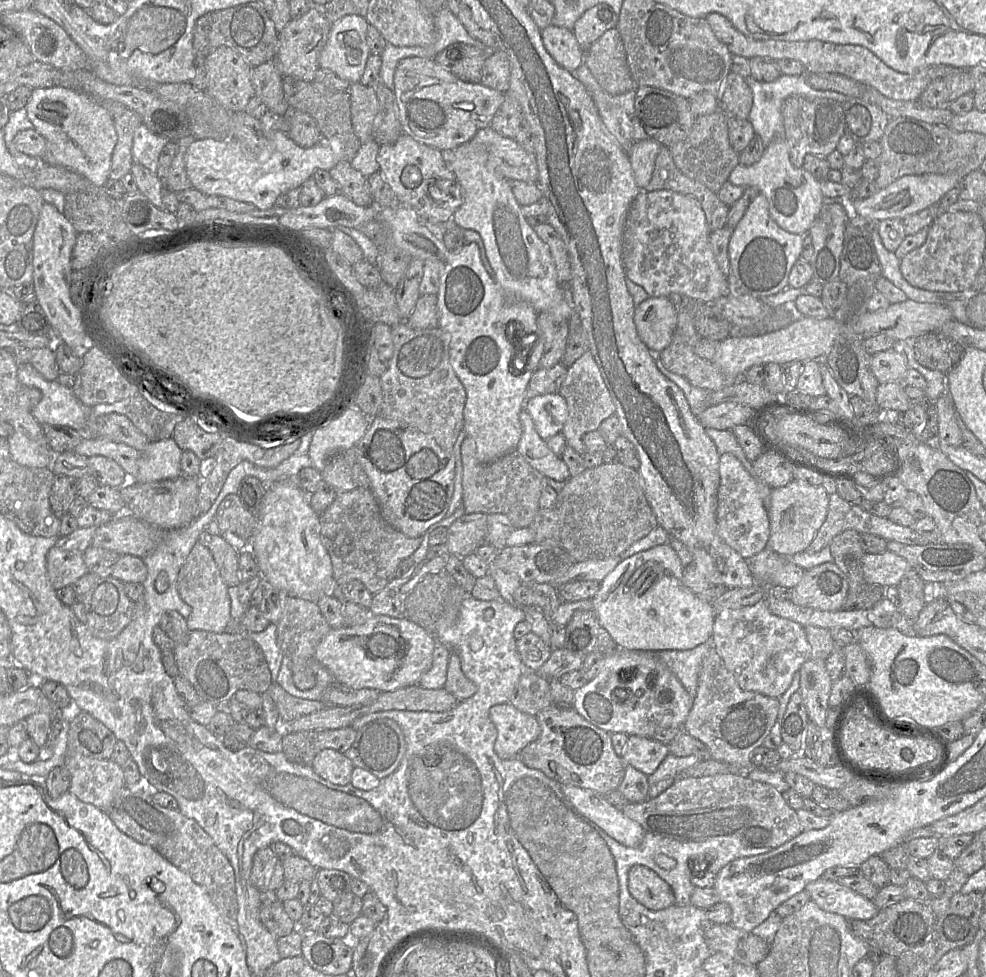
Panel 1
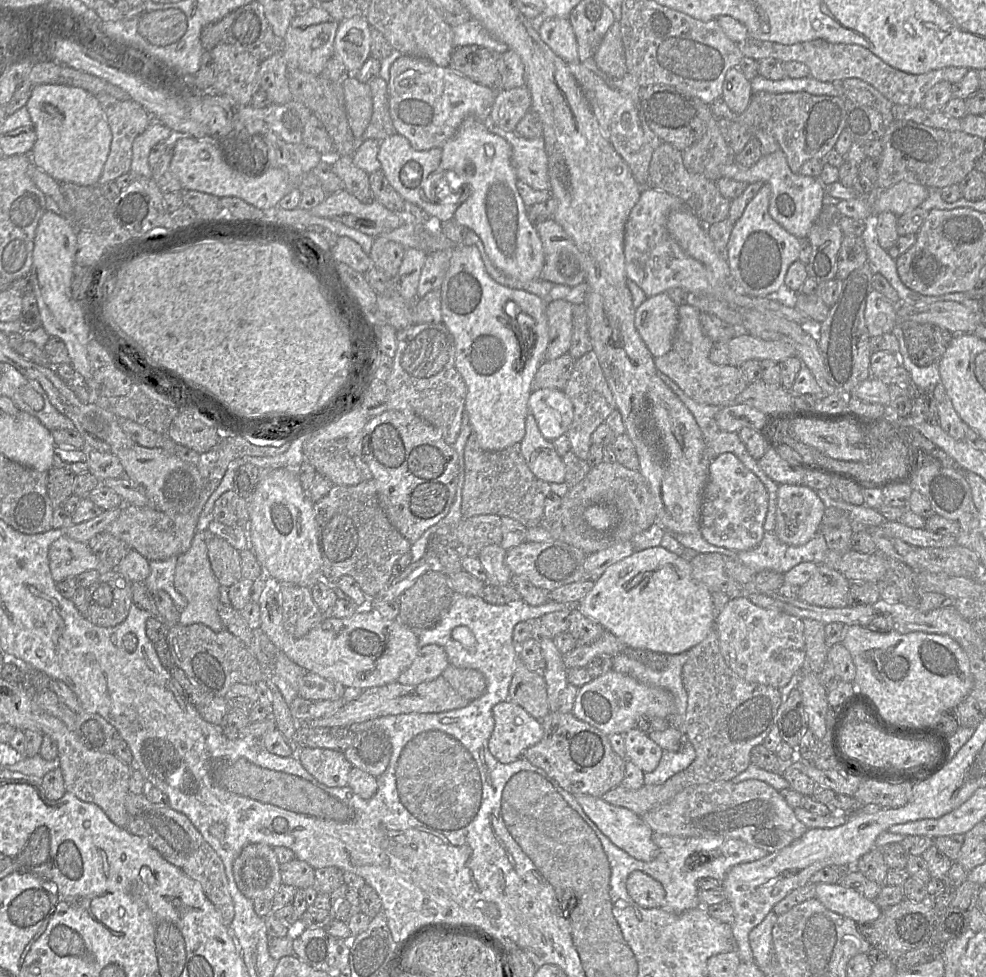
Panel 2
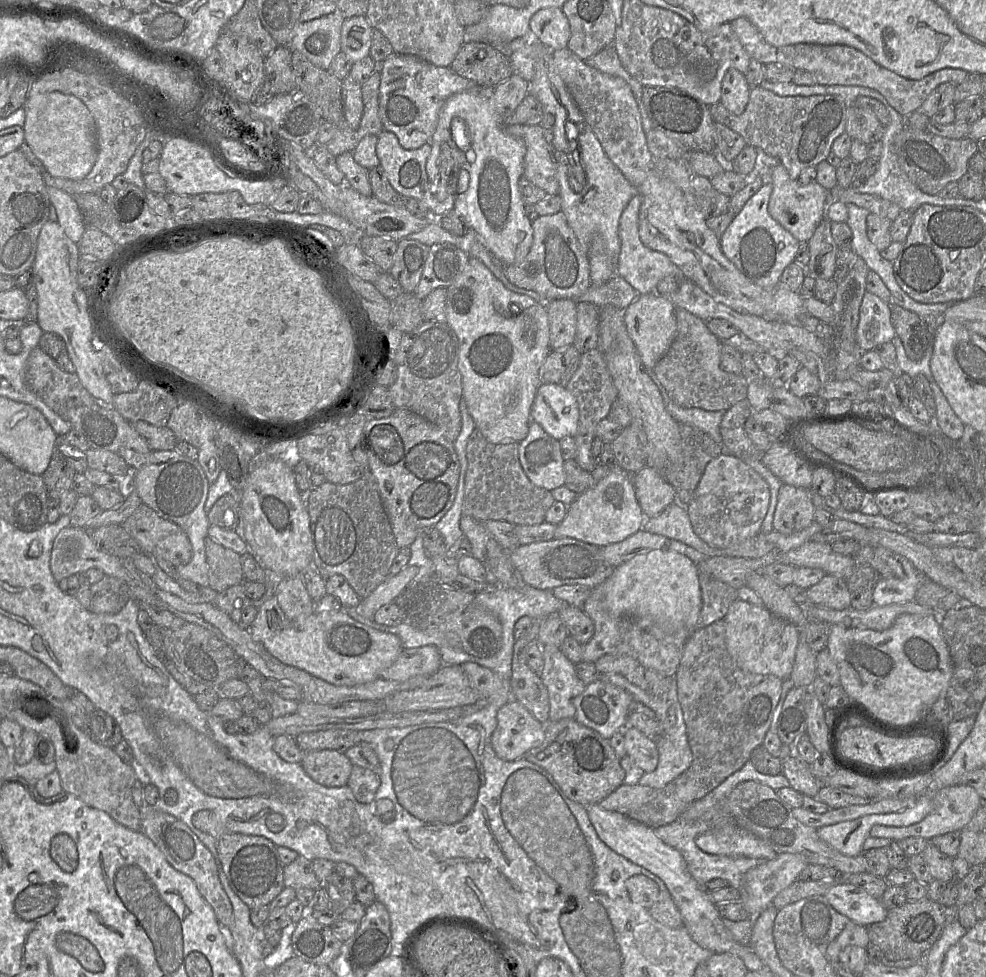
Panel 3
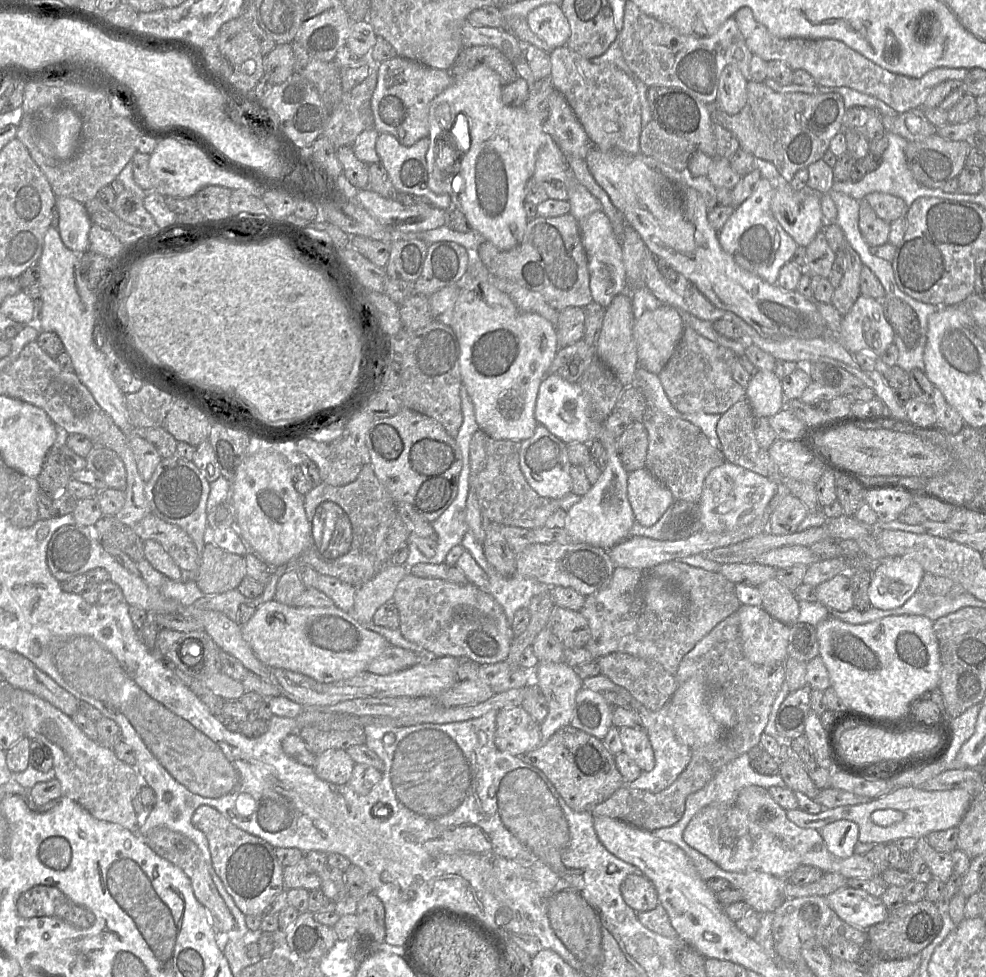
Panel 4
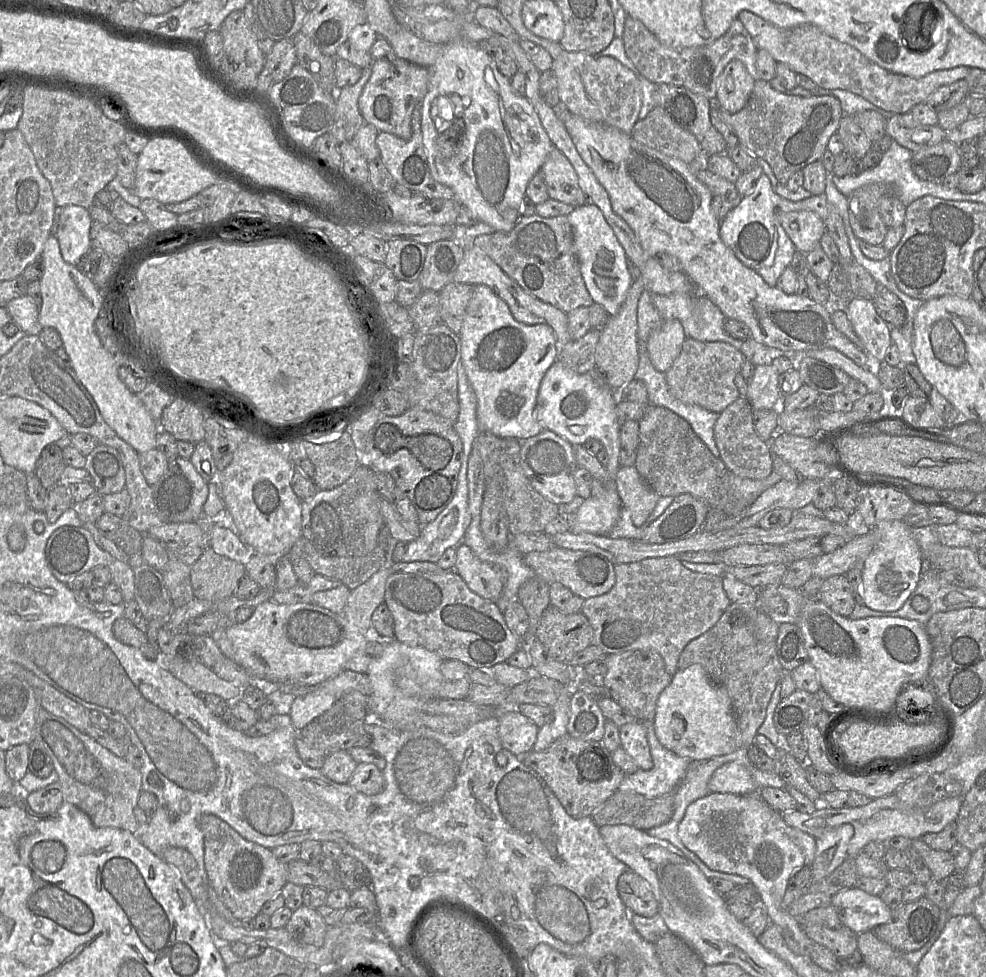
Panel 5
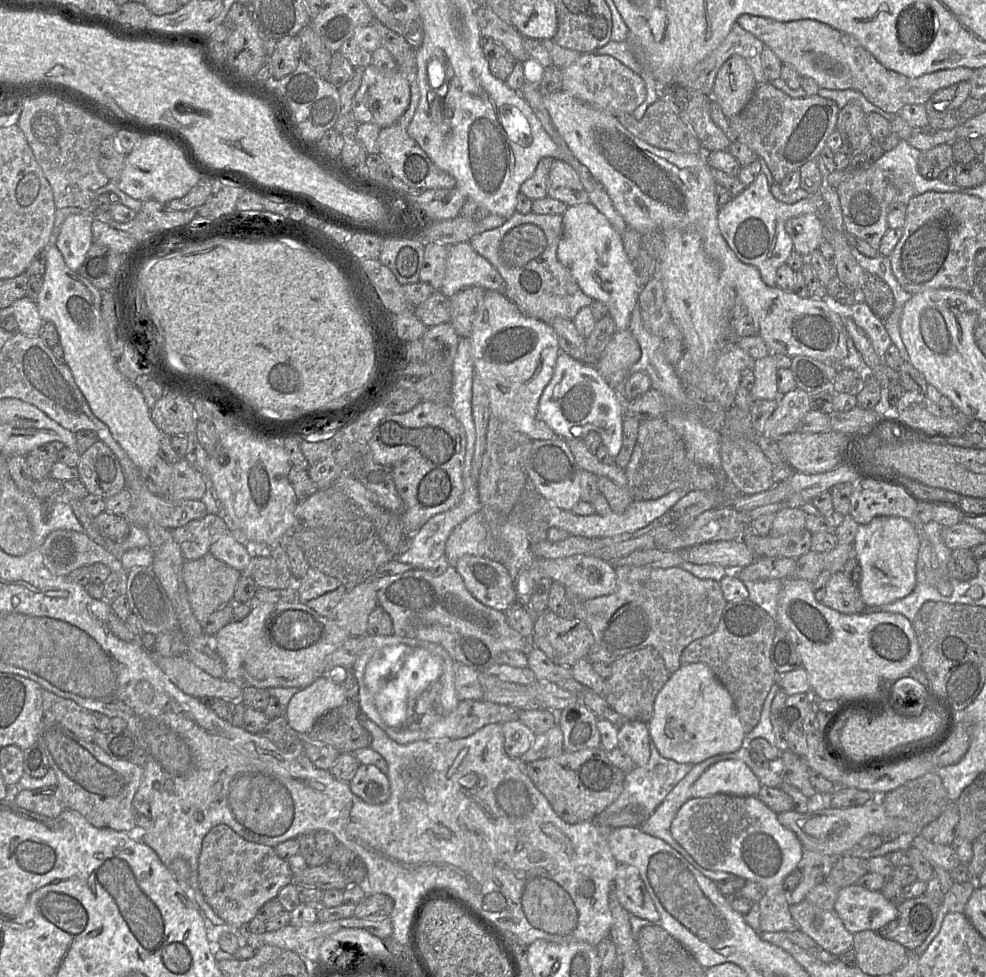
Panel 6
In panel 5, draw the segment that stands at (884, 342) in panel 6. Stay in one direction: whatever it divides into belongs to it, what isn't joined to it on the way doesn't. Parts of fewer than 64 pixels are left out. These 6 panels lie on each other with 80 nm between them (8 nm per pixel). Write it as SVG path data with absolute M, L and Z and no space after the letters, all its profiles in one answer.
M854 297L846 308L846 316L870 359L883 361L892 344L890 326L877 314L872 301Z

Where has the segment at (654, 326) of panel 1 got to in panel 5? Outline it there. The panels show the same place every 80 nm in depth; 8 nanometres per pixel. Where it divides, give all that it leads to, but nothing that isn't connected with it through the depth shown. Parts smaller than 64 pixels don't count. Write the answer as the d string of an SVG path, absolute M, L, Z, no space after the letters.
M666 320L656 328L647 341L647 352L654 368L665 373L681 352L685 341L682 324L676 320Z

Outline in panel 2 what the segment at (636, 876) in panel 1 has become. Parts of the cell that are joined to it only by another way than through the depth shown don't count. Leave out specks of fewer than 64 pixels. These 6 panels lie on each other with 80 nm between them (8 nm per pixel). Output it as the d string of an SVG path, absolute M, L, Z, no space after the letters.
M633 871L626 887L634 902L643 908L660 908L663 905L666 895L663 885L644 872Z

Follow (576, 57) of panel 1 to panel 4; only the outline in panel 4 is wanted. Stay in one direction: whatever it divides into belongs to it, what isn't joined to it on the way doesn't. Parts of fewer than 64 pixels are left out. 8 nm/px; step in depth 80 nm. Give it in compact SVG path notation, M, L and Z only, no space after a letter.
M558 4L541 5L533 9L526 20L531 31L543 40L550 50L566 45L570 26Z

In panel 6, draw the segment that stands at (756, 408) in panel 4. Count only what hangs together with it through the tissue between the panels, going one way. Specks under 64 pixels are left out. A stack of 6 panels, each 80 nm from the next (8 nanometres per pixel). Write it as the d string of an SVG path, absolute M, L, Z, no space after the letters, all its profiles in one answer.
M773 353L754 361L755 382L750 390L754 401L773 400L779 398L777 370L775 354Z

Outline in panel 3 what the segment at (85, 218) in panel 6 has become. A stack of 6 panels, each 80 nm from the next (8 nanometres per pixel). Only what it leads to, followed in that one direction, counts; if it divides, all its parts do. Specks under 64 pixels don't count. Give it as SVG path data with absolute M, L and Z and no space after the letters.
M47 186L47 193L50 203L56 209L58 223L68 238L78 244L86 229L86 224L76 200L70 194L52 186Z

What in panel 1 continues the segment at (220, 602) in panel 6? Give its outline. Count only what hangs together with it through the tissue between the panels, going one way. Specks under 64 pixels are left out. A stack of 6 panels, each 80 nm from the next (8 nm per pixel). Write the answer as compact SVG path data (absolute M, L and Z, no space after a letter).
M206 530L199 534L198 542L206 546L211 552L227 586L238 586L241 583L238 563L239 552L221 536L211 534Z

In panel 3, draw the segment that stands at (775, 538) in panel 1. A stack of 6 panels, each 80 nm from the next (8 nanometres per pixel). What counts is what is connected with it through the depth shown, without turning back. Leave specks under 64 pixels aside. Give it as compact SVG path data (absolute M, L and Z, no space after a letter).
M783 484L774 513L775 531L791 535L800 532L814 521L815 505L808 489Z

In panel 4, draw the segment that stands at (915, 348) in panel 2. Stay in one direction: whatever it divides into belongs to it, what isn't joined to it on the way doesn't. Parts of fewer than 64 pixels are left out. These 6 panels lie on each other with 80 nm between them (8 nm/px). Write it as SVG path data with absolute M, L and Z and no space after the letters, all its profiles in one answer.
M885 296L882 306L885 317L895 334L908 348L916 347L920 323L913 309L904 301L893 296Z

